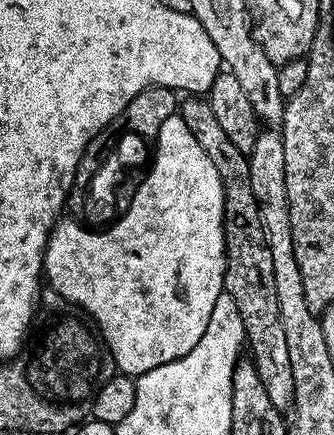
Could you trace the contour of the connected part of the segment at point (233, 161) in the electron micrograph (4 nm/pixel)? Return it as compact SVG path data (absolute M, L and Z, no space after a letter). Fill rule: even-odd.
M192 94L181 99L178 115L186 122L186 126L190 126L202 150L210 154L210 162L214 162L222 178L226 242L224 290L230 298L234 298L238 314L242 314L246 348L258 370L258 378L262 378L266 386L266 394L270 394L270 402L274 402L281 414L287 413L294 402L294 366L290 366L290 349L286 346L286 330L282 326L278 290L274 287L274 258L270 258L270 246L260 217L260 207L254 198L254 189L250 186L248 157L242 150L238 150L238 146L234 146L234 142L230 142L206 98Z

